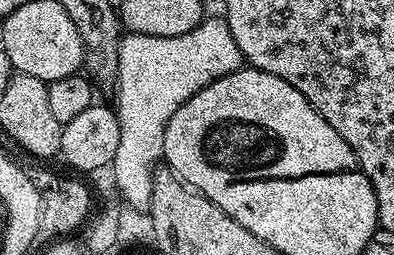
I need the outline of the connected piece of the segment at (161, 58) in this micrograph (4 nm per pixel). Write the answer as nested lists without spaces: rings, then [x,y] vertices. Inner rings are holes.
[[[206,17],[183,36],[143,36],[126,33],[117,60],[115,109],[121,139],[111,163],[113,182],[129,206],[148,211],[153,171],[163,158],[163,136],[171,116],[195,92],[242,69],[243,59],[224,17]]]

